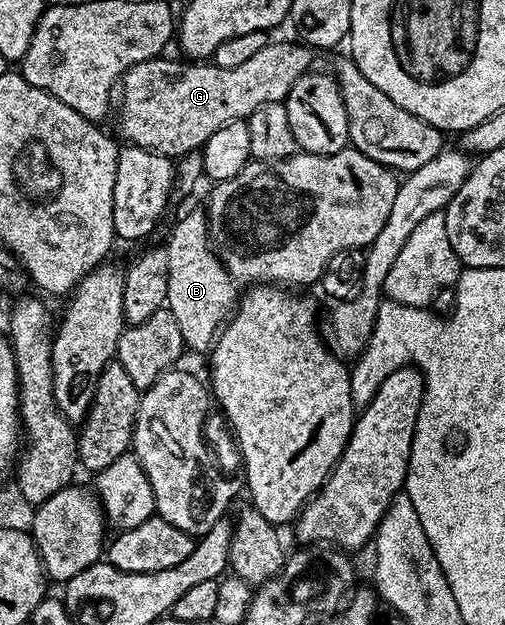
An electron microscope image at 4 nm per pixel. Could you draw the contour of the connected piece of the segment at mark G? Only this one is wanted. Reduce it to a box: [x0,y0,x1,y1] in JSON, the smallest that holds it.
[118,42,313,158]

